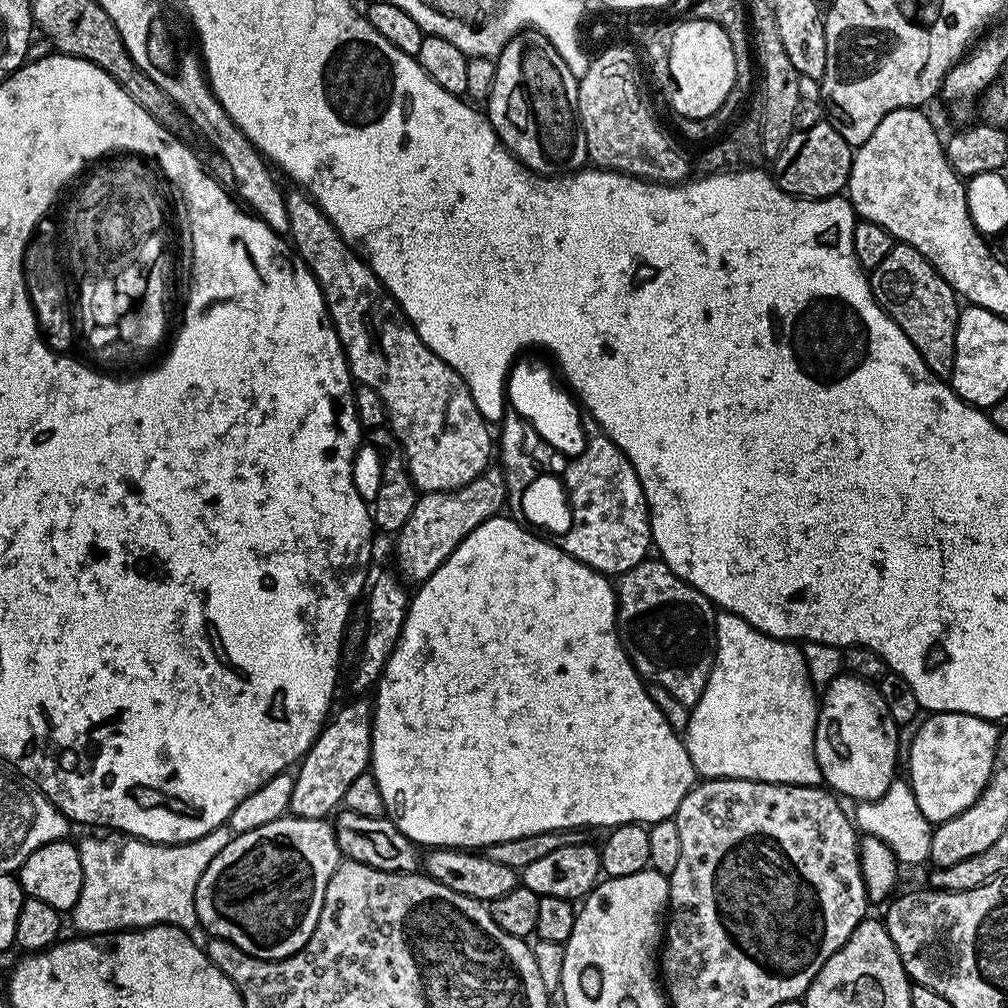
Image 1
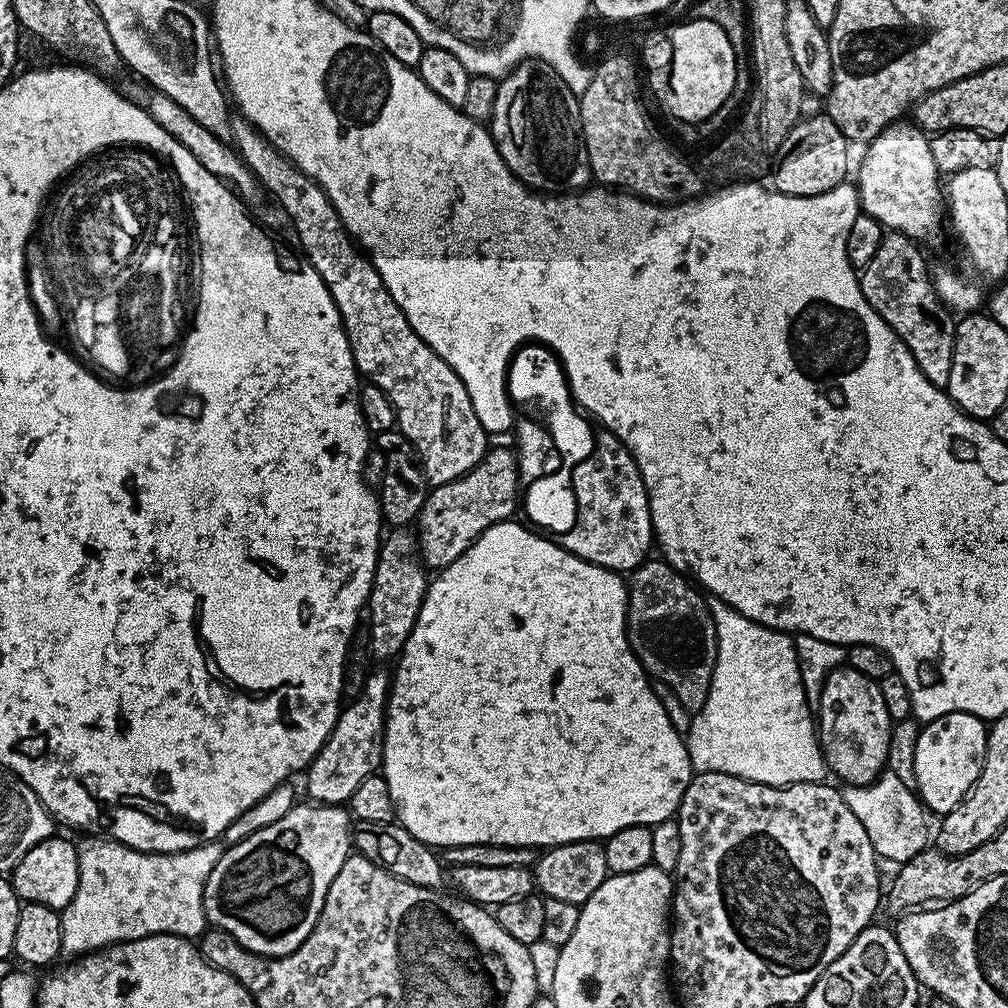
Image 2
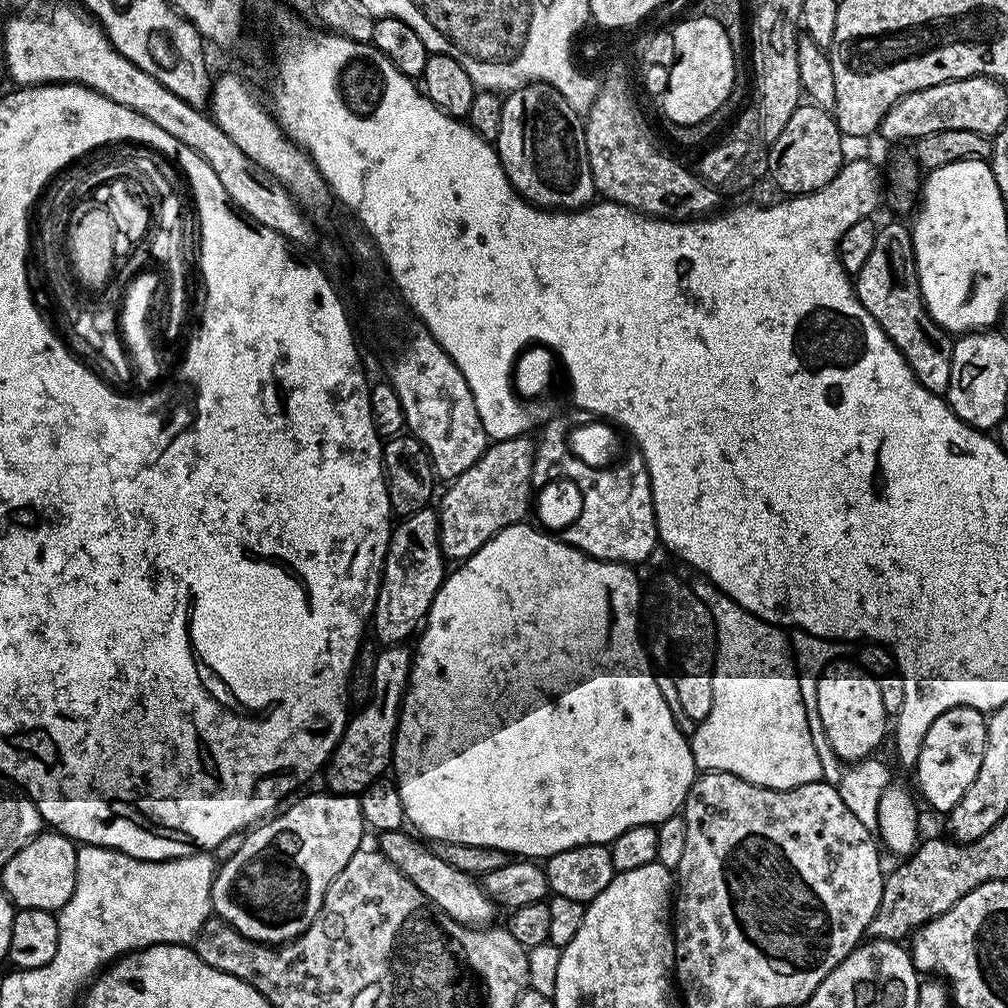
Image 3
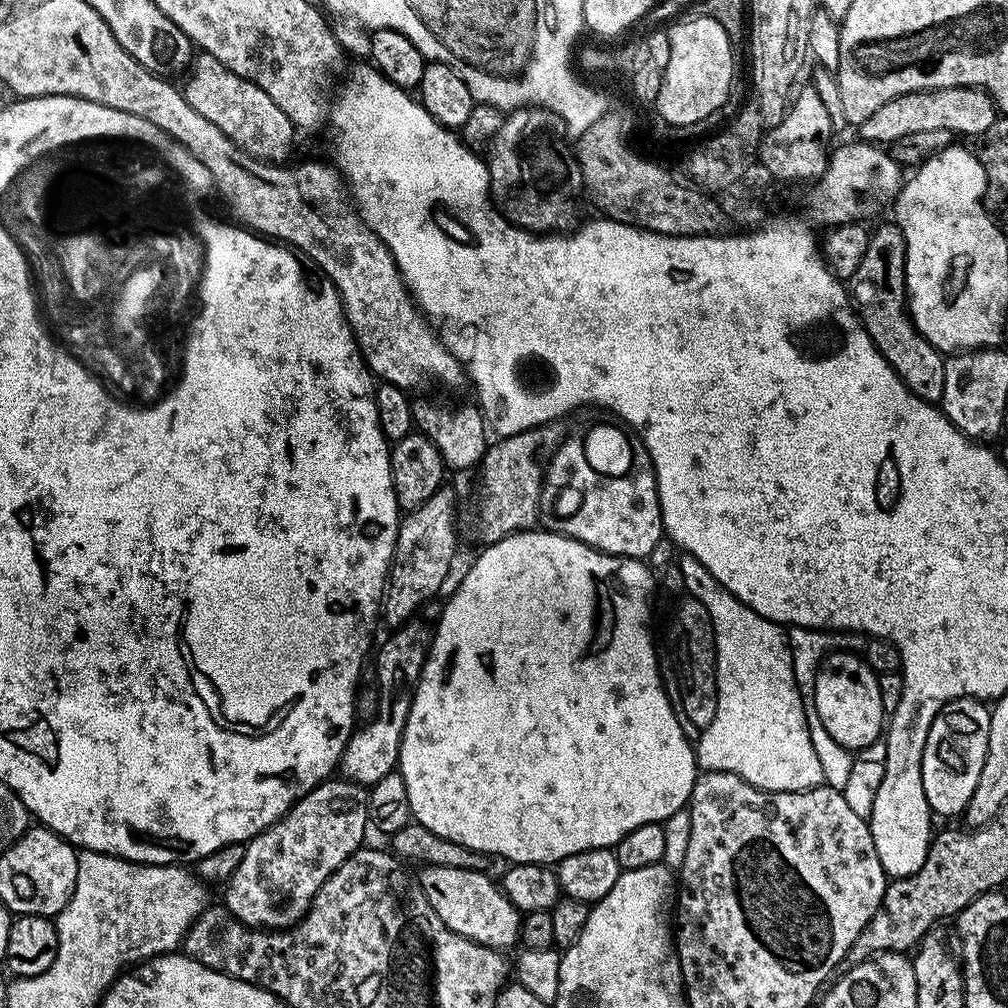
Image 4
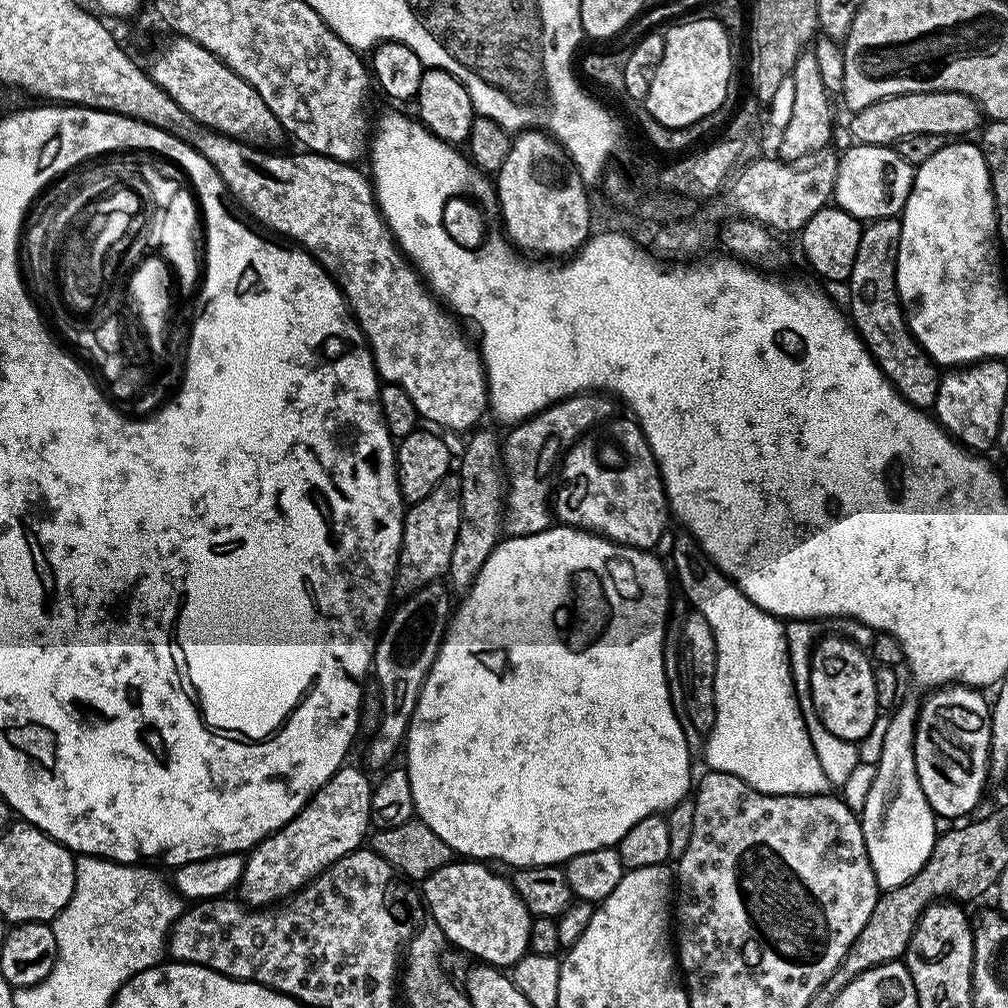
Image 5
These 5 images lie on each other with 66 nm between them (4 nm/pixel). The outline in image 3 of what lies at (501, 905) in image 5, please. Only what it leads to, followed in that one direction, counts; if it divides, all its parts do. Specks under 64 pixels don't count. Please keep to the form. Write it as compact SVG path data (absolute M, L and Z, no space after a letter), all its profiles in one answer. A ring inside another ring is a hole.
M407 831L381 832L379 833L378 851L382 853L391 864L398 866L426 898L432 900L434 906L438 906L450 918L469 926L488 926L498 913L497 905L493 904L492 899L484 893L483 887L473 877L462 874L462 870L454 870L450 862L442 862L438 854L434 854L431 847L425 846L415 835L407 836Z

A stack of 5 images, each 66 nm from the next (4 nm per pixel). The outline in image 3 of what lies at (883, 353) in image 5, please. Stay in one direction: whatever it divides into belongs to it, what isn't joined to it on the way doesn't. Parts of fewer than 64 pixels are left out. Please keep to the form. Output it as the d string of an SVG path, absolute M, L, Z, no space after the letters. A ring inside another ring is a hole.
M888 224L879 229L866 266L855 273L856 297L870 310L870 318L882 326L882 330L898 346L906 358L910 370L926 390L944 396L950 386L950 362L952 361L953 337L938 327L930 318L920 293L916 273L916 259L912 245L912 229L905 224Z

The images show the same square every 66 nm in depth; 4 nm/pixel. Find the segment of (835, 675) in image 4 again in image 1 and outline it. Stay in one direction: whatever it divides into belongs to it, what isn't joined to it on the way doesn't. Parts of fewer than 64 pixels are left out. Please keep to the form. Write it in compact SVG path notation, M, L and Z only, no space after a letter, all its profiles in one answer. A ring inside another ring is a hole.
M847 674L836 676L828 687L823 689L816 713L816 761L820 767L823 783L833 793L841 797L849 796L853 802L882 798L898 776L896 759L899 756L901 759L902 756L900 732L901 729L894 722L894 718L890 718L890 710L886 710L886 702L882 702L879 687L873 681Z

